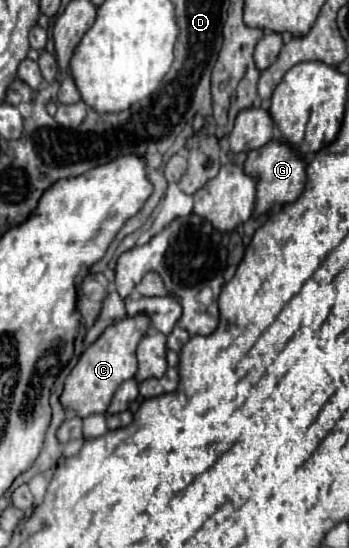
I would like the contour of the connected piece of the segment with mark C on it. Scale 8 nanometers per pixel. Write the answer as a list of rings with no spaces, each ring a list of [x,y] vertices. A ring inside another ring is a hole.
[[[126,317],[114,325],[110,325],[98,341],[94,341],[78,359],[76,367],[70,371],[64,383],[64,391],[60,395],[60,403],[64,409],[72,409],[78,417],[88,415],[104,415],[106,407],[114,391],[126,381],[136,375],[136,345],[144,337],[150,321],[148,317]]]

